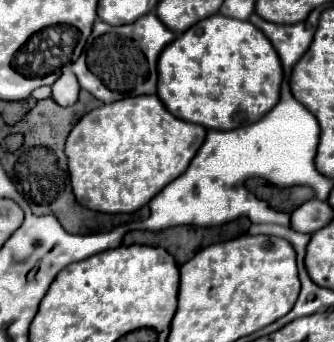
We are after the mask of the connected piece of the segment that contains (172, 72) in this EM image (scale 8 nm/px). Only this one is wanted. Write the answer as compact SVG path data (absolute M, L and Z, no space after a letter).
M206 17L178 35L158 57L158 91L164 107L206 129L236 129L258 121L280 99L282 65L272 43L250 21Z

